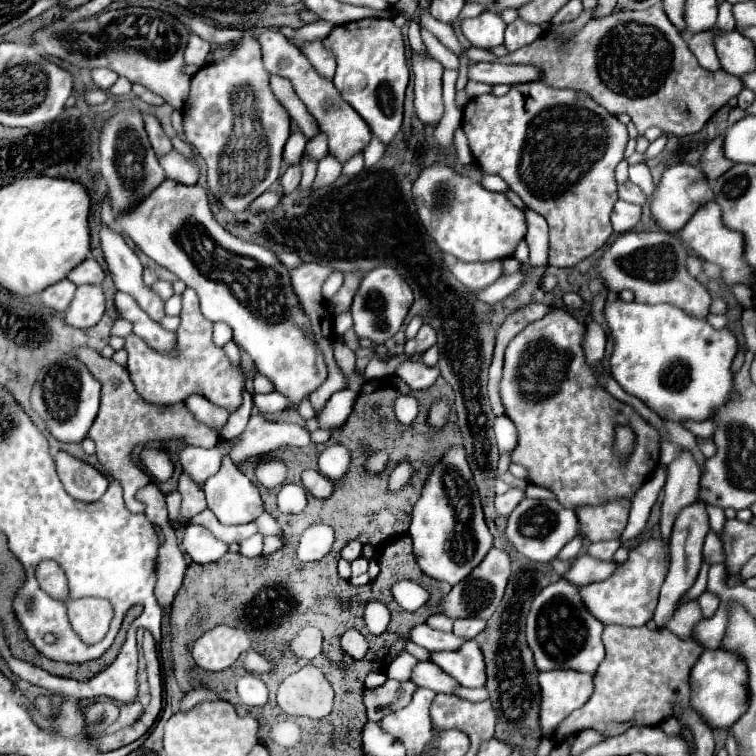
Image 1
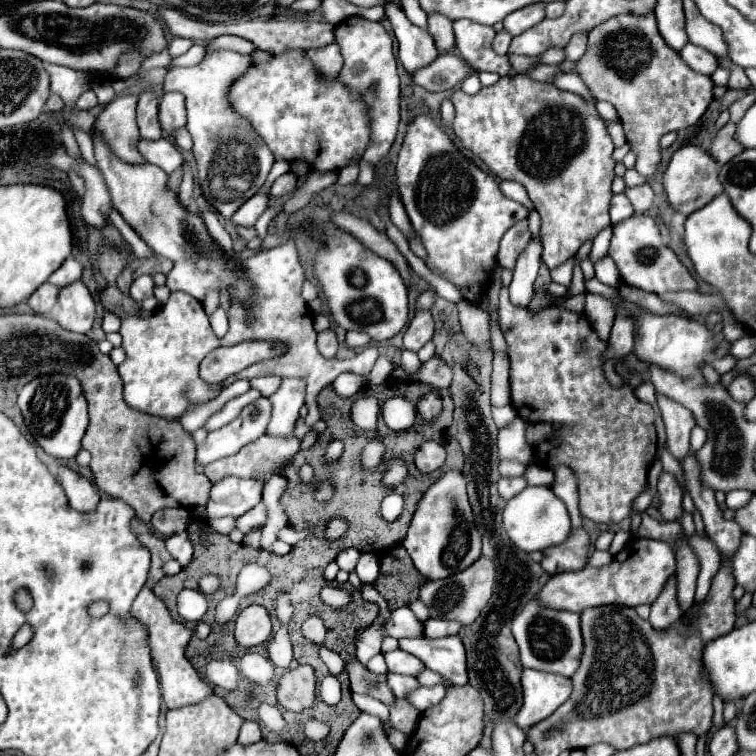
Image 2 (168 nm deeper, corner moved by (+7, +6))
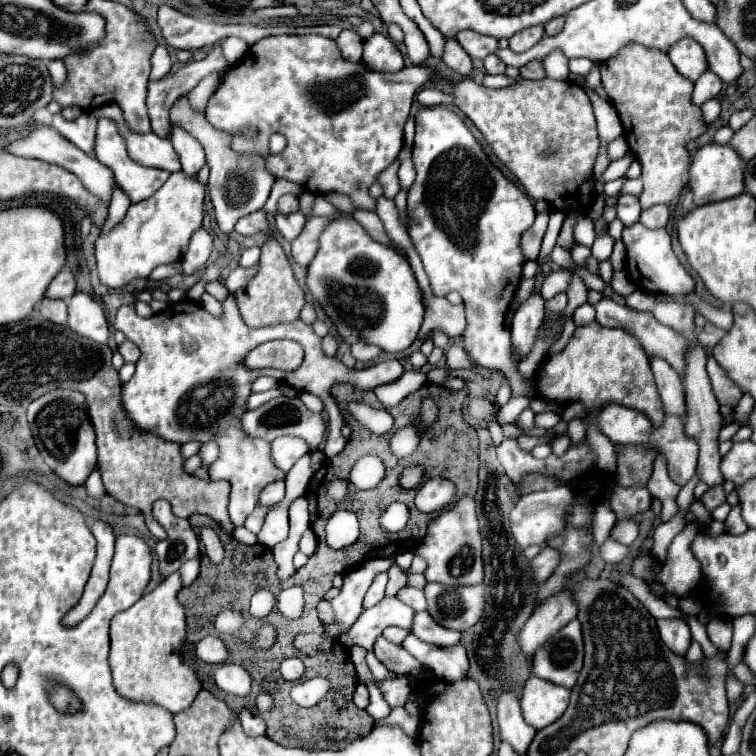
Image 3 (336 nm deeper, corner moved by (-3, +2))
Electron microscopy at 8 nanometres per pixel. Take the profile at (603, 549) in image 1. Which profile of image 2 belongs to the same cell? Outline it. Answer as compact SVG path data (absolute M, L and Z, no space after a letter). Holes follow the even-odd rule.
M593 551L591 559L589 559L589 565L591 567L603 567L603 565L609 565L613 559L613 555L609 551Z

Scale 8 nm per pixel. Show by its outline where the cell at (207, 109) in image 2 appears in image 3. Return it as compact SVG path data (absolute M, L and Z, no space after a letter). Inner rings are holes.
M183 95L179 97L173 107L171 107L171 121L179 121L179 125L183 125L187 131L191 131L191 135L195 139L199 139L199 143L205 149L207 155L207 165L211 169L209 175L209 197L215 209L215 219L217 225L223 233L231 233L237 219L241 219L243 215L249 215L253 211L263 209L269 193L271 193L271 185L275 183L275 177L267 171L265 167L265 157L259 153L239 153L231 149L231 137L225 131L215 129L207 117L205 111L195 111L189 103L189 97Z

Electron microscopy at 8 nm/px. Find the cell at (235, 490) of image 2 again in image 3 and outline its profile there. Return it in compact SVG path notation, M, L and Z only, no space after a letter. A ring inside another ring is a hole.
M283 481L271 483L271 485L267 485L267 487L261 491L257 505L263 505L263 507L275 505L275 503L279 503L279 501L283 499L283 495L285 495L285 483L283 483Z

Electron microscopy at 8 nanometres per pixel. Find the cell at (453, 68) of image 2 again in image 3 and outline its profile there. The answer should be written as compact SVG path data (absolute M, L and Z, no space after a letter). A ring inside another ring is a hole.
M279 35L279 37L267 37L259 43L255 43L253 47L247 49L247 53L235 63L235 67L229 71L229 75L225 77L223 85L213 93L213 97L209 99L209 105L207 105L207 119L211 121L211 125L215 125L217 129L221 131L227 131L233 135L233 149L239 149L241 153L263 153L267 157L267 169L271 169L271 173L275 177L283 177L283 179L289 179L293 183L299 183L303 185L307 191L311 193L331 193L331 191L337 191L337 193L345 193L353 199L353 203L361 209L367 209L367 211L375 211L375 199L369 197L367 189L371 183L375 183L375 177L379 171L385 169L385 165L391 165L391 161L399 155L401 147L403 147L403 127L405 127L405 121L409 117L409 101L413 101L415 93L425 87L425 83L447 83L447 77L441 73L441 71L435 71L431 67L405 67L401 69L399 73L375 73L371 69L367 69L365 65L361 63L349 63L349 61L343 61L335 41L327 39L327 37L319 37L319 35ZM243 129L255 129L257 135L255 139L245 139L243 137ZM273 133L281 133L285 139L287 139L287 147L277 153L277 155L269 155L269 137Z

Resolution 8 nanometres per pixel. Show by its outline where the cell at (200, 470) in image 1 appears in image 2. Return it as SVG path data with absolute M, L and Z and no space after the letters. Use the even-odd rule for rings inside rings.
M259 397L255 403L247 405L237 419L225 427L211 431L201 447L197 447L197 463L207 465L221 457L235 455L243 445L261 437L267 429L271 417L271 401Z

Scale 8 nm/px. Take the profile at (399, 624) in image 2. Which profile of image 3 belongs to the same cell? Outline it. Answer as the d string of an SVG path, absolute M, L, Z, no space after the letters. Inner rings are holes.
M385 597L375 607L365 609L359 615L359 619L353 623L349 633L345 637L339 637L339 641L347 645L347 637L349 637L349 641L365 647L367 651L373 651L375 639L383 633L385 627L395 625L411 631L413 619L415 619L415 611L409 605L401 603L397 597Z

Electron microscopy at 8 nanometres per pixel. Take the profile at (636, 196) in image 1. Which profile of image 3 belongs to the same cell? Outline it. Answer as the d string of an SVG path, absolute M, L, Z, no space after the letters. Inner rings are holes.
M653 205L649 209L641 211L641 223L655 229L655 227L665 227L671 217L671 211L667 205Z

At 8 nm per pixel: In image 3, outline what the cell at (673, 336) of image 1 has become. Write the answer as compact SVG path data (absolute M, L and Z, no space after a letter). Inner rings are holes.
M575 245L575 249L571 251L571 257L573 257L573 261L575 261L577 267L587 269L587 259L591 257L591 249L585 247L585 245Z

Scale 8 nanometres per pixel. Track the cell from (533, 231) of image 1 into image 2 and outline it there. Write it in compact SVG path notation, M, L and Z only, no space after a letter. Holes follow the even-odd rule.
M531 239L529 247L521 253L521 257L517 259L515 271L513 271L513 281L509 285L509 295L511 295L511 303L519 309L527 309L527 305L531 303L535 291L533 291L533 283L541 265L541 241Z

